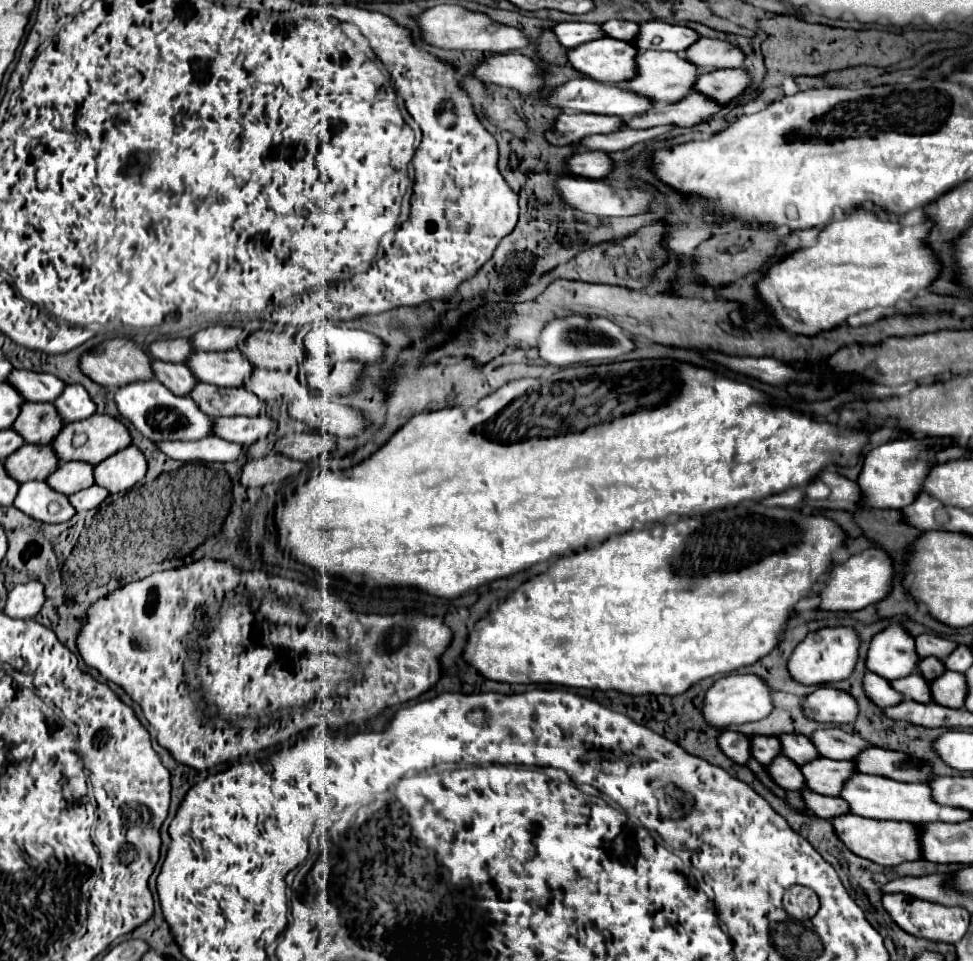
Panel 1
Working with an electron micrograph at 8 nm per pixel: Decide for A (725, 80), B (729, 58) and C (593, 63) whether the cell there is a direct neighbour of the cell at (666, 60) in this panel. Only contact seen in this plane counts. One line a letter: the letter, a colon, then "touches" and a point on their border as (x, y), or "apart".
A: touches (693, 81)
B: touches (690, 62)
C: touches (634, 66)

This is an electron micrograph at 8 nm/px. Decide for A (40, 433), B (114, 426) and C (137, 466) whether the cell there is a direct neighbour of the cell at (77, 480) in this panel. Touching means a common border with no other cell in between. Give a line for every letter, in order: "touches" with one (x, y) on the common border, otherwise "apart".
A: apart
B: touches (79, 461)
C: touches (92, 475)

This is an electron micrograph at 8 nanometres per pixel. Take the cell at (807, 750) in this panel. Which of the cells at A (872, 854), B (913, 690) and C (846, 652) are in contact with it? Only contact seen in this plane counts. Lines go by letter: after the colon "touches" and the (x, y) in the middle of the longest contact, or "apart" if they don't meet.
A: apart
B: apart
C: apart

